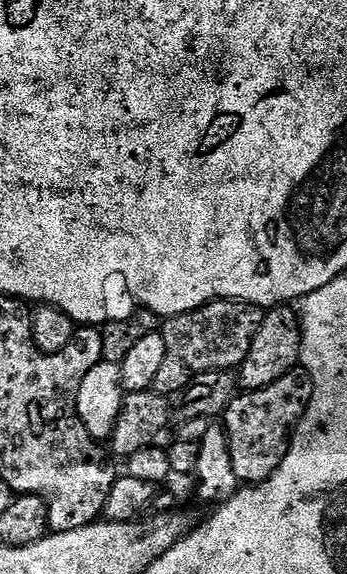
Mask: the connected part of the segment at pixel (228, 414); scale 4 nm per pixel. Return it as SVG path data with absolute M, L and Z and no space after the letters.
M298 367L292 369L283 379L271 383L262 389L238 392L233 402L225 408L223 424L225 426L225 438L229 441L231 451L231 467L235 467L235 475L238 482L246 486L258 485L261 481L273 474L283 463L293 439L293 433L297 430L298 423L303 419L309 404L313 402L313 381L304 369Z

